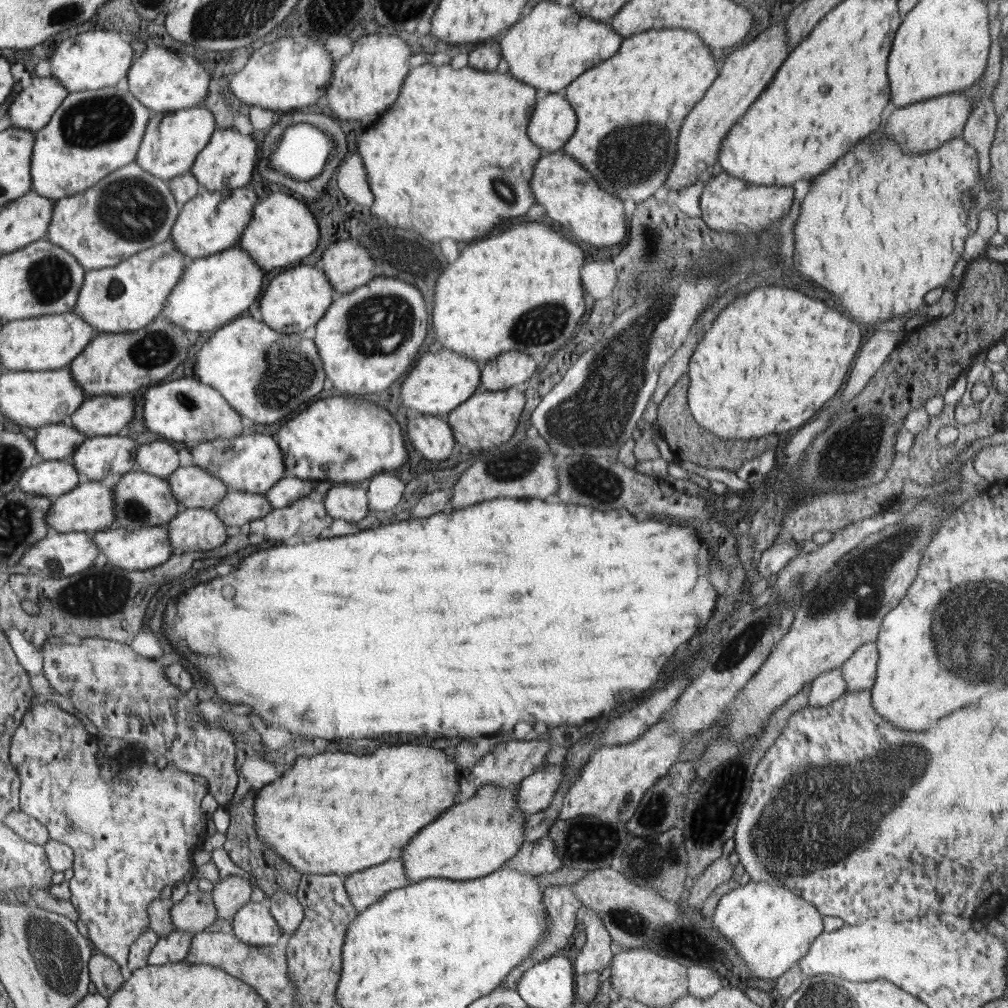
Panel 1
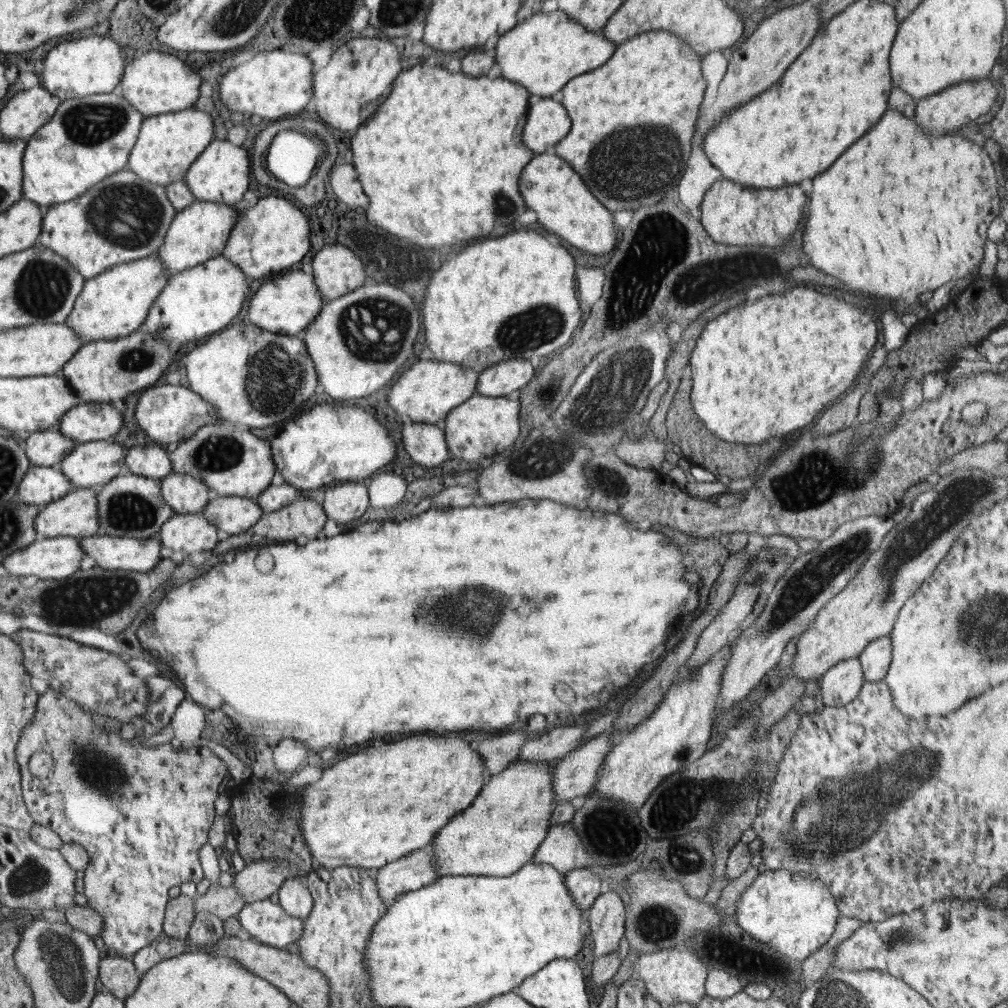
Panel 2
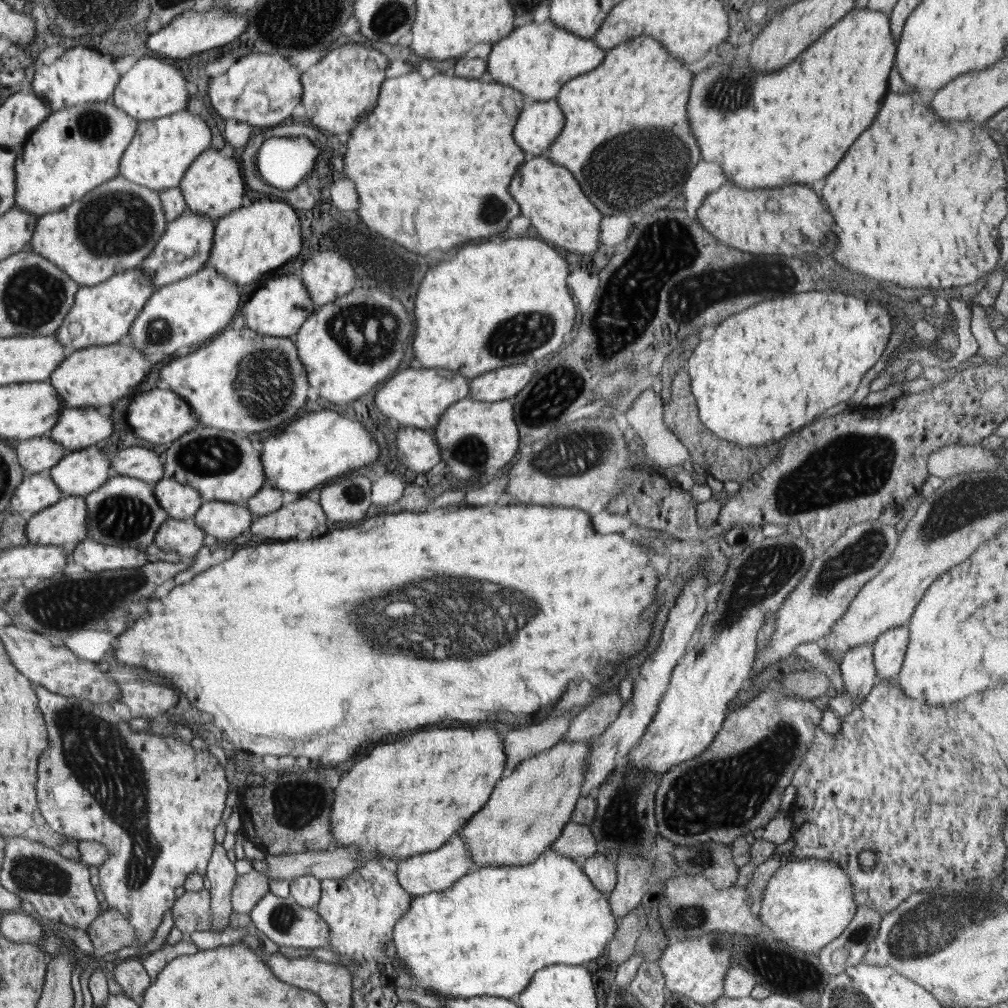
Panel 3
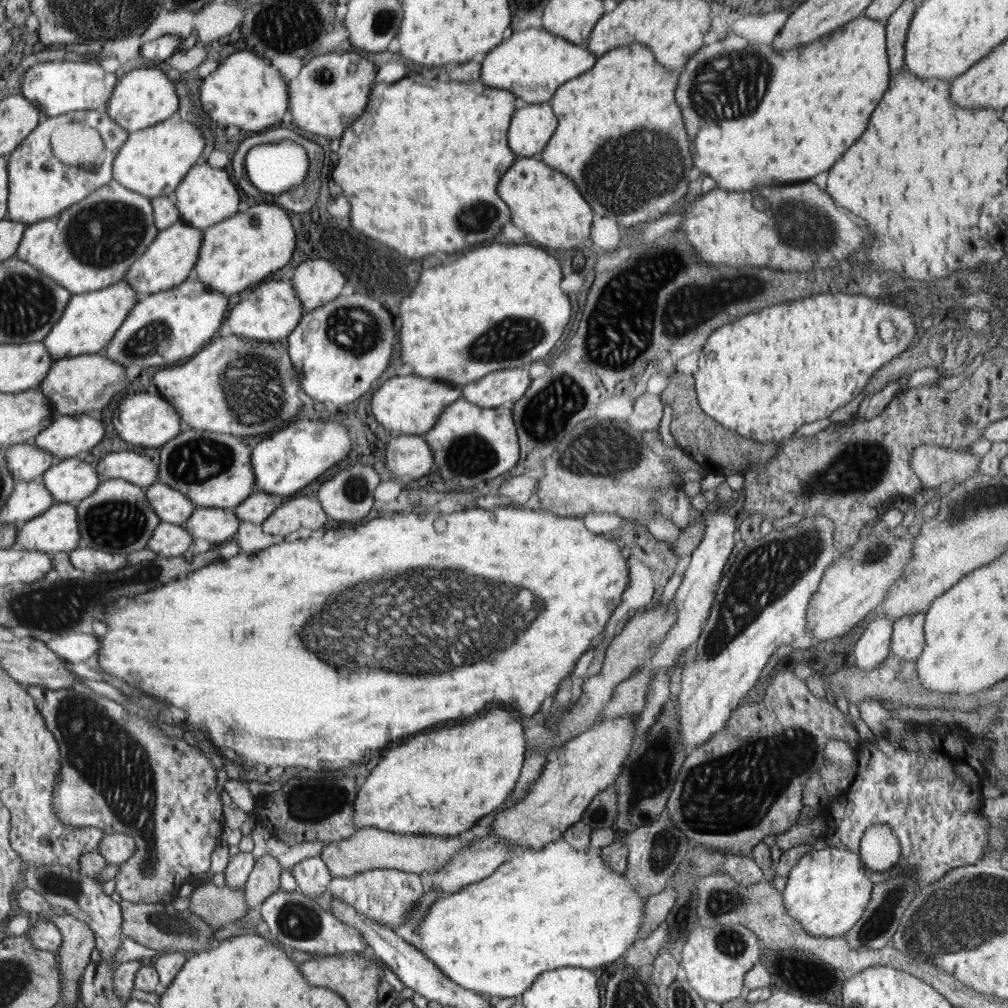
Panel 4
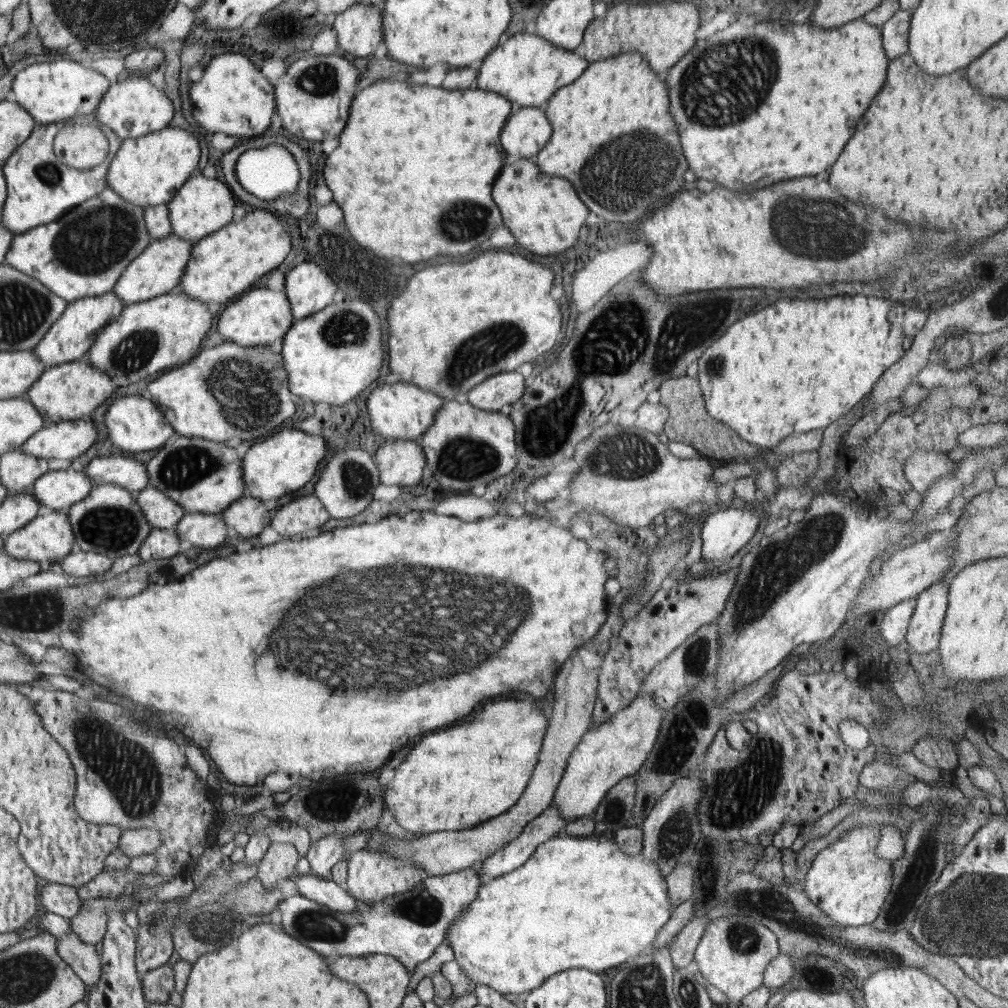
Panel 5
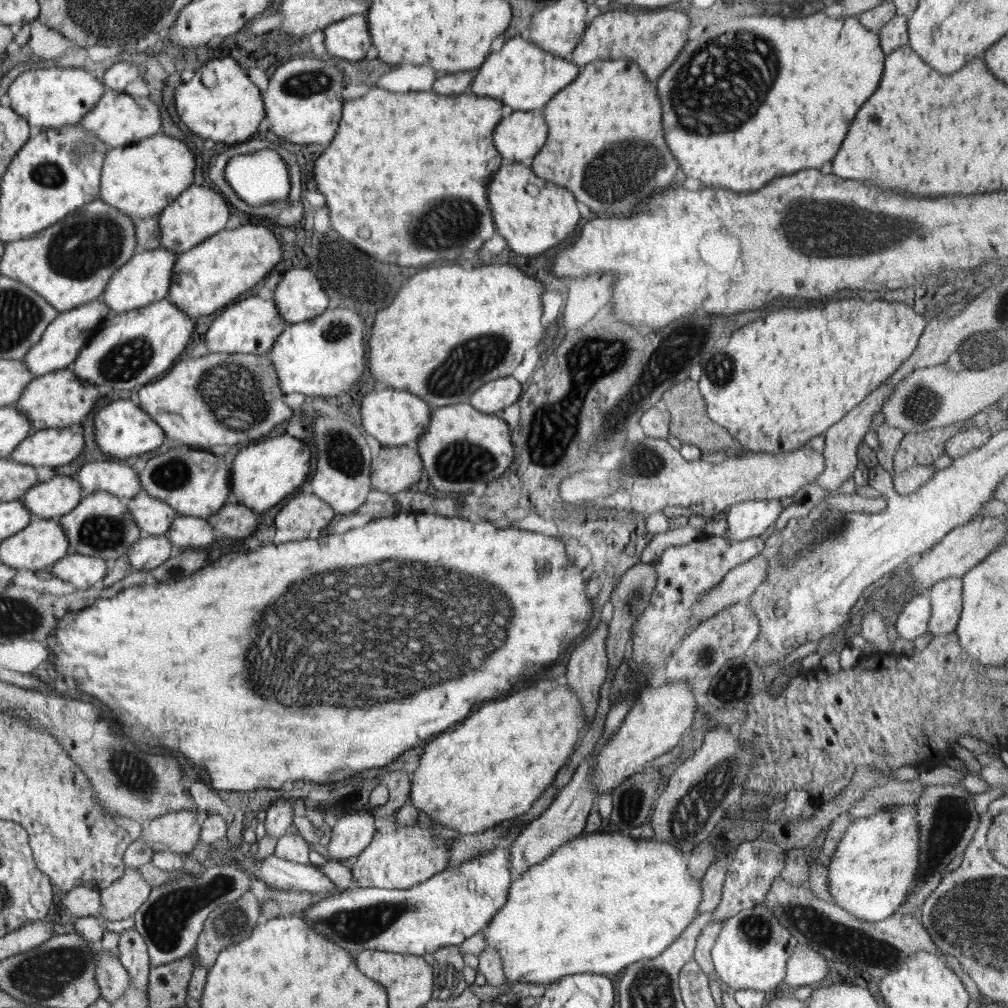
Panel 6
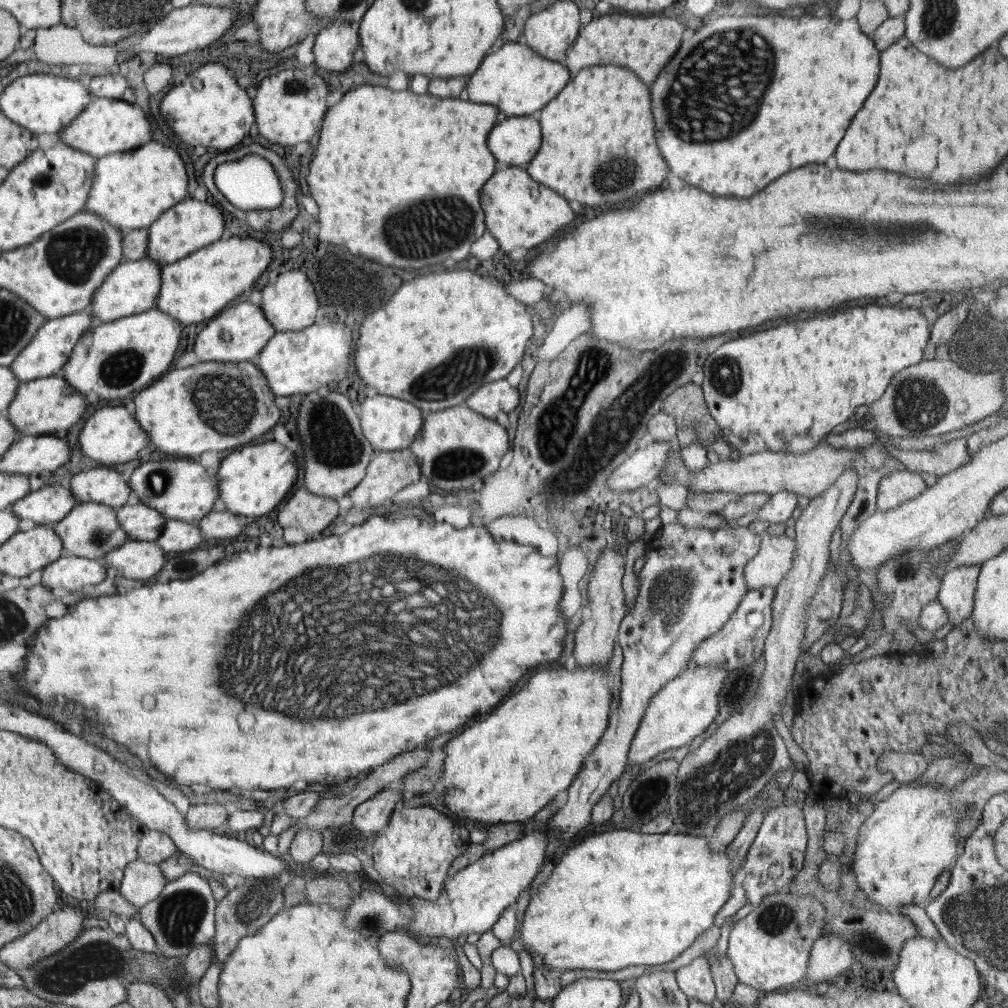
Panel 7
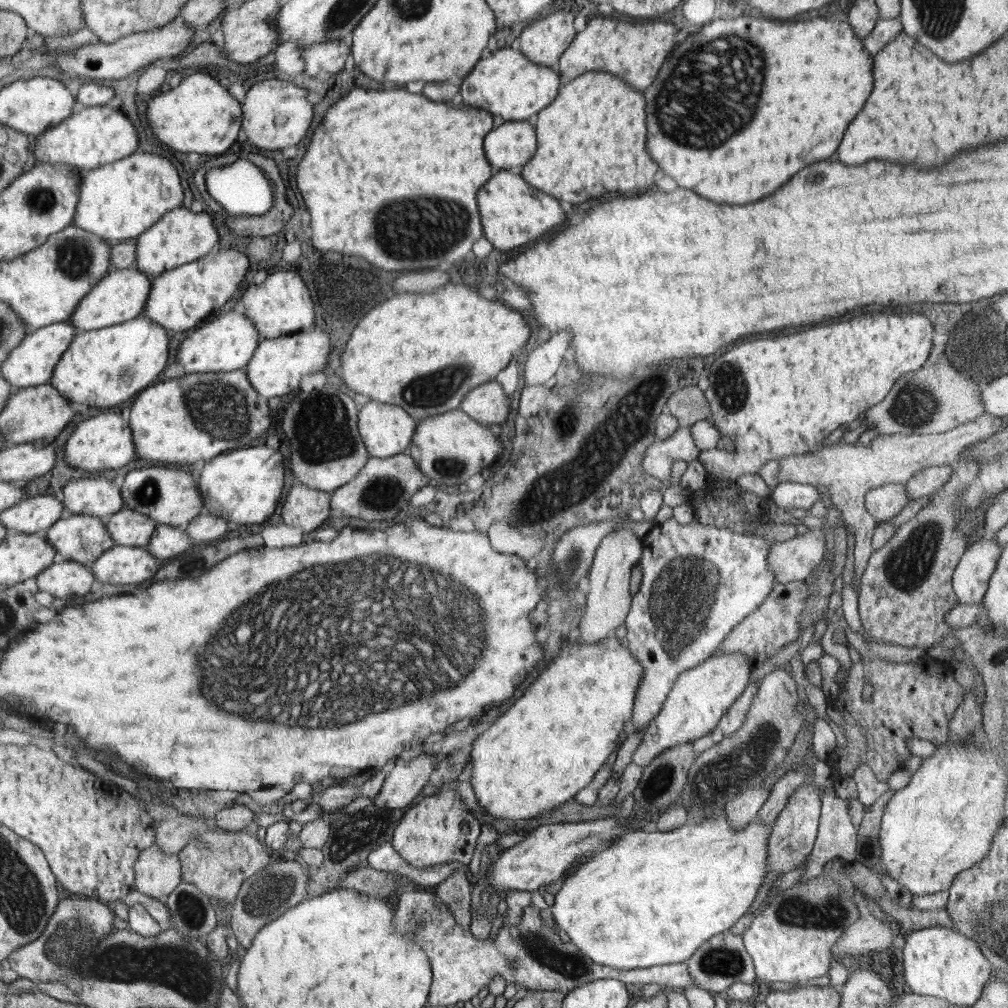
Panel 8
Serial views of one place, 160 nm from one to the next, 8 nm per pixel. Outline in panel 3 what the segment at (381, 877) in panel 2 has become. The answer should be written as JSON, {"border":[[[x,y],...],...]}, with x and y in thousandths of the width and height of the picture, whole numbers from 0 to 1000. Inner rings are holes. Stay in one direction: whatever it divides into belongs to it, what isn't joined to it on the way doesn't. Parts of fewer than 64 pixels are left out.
{"border":[[[452,826],[446,829],[437,841],[427,845],[411,847],[395,854],[393,869],[396,871],[398,880],[406,888],[421,888],[426,885],[438,885],[443,881],[448,881],[451,875],[454,875],[458,869],[462,869],[471,861],[471,855],[463,844],[459,829]]]}

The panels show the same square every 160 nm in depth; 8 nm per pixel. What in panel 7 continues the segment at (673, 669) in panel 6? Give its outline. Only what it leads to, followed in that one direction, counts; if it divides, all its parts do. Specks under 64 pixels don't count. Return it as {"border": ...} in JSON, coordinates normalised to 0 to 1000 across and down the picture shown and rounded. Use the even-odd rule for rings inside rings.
{"border":[[[769,582],[744,584],[734,598],[733,603],[725,609],[722,617],[710,629],[703,631],[693,641],[689,642],[683,663],[690,660],[694,663],[698,663],[700,660],[708,660],[726,666],[738,660],[742,661],[752,652],[757,651],[757,641],[767,615],[766,598],[770,586]]]}

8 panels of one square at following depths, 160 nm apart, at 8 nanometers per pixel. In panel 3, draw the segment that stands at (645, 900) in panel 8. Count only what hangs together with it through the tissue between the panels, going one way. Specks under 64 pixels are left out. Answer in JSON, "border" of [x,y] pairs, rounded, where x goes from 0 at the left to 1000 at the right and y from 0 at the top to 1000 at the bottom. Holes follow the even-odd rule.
{"border":[[[548,841],[542,842],[526,857],[503,860],[471,861],[454,875],[438,885],[426,885],[421,888],[411,888],[405,905],[391,918],[389,937],[391,946],[398,953],[402,964],[396,969],[396,975],[409,978],[410,981],[420,980],[423,985],[431,988],[467,991],[471,988],[485,988],[494,990],[508,990],[510,986],[520,984],[530,965],[548,956],[577,957],[579,954],[591,952],[597,948],[599,941],[610,930],[613,921],[612,911],[604,896],[604,886],[595,885],[583,868],[578,864],[577,854],[551,846]]]}

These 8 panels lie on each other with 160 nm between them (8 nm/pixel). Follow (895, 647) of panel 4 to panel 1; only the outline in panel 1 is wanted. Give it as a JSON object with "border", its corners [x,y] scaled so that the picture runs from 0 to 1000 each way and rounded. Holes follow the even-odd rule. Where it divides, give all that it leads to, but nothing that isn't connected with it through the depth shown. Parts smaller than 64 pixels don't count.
{"border":[[[869,638],[856,639],[833,662],[839,677],[839,687],[865,684],[869,676],[872,647]]]}

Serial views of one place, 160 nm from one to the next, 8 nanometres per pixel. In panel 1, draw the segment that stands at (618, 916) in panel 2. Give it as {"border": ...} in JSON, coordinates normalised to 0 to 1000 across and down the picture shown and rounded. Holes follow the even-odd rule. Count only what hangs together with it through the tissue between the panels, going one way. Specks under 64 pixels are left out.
{"border":[[[582,901],[577,915],[580,917],[583,933],[569,952],[568,961],[572,968],[583,964],[597,964],[605,958],[609,949],[607,946],[609,933],[592,905]]]}

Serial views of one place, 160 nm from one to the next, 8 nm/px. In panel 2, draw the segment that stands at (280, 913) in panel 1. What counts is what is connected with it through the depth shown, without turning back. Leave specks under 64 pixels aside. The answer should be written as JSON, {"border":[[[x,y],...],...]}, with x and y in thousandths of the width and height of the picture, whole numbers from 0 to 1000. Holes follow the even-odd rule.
{"border":[[[284,872],[277,881],[277,896],[286,908],[304,913],[311,900],[311,889],[303,873]]]}

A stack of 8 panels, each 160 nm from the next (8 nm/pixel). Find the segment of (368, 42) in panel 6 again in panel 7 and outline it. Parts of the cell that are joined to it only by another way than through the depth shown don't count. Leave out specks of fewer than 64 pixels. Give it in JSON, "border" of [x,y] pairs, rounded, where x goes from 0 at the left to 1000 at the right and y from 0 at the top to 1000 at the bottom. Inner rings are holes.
{"border":[[[344,22],[326,24],[313,35],[311,67],[339,71],[350,63],[351,54],[356,48],[358,46],[354,25]]]}

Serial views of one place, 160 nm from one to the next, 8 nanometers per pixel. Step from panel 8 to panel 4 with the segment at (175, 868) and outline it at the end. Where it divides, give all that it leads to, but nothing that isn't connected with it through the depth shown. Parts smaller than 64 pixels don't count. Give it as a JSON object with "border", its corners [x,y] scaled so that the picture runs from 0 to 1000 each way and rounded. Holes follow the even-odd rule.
{"border":[[[52,908],[63,931],[57,953],[61,965],[62,986],[58,997],[71,998],[79,988],[79,970],[90,955],[95,929],[85,914],[71,908]]]}

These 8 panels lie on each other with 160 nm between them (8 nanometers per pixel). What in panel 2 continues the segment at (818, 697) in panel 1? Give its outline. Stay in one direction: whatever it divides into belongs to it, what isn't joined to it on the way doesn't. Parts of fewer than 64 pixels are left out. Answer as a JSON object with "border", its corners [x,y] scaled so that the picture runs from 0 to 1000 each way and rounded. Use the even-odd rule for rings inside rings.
{"border":[[[852,652],[842,653],[828,659],[814,673],[813,685],[819,701],[841,699],[857,682],[857,667]]]}

